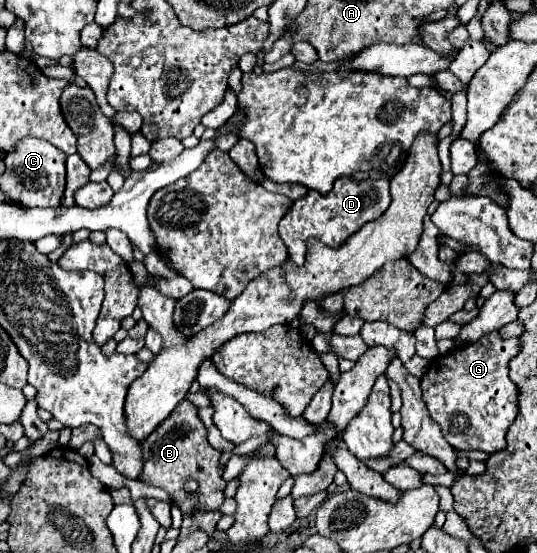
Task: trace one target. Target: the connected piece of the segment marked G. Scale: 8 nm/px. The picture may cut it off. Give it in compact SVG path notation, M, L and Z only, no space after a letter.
M498 333L484 335L476 343L456 347L452 351L452 357L448 359L448 365L444 367L444 355L434 359L422 377L422 393L424 401L428 405L430 417L440 425L444 439L454 447L454 449L478 449L488 455L502 451L506 447L506 431L516 419L518 411L518 389L508 377L508 361L520 351L520 341L514 339L500 339Z

